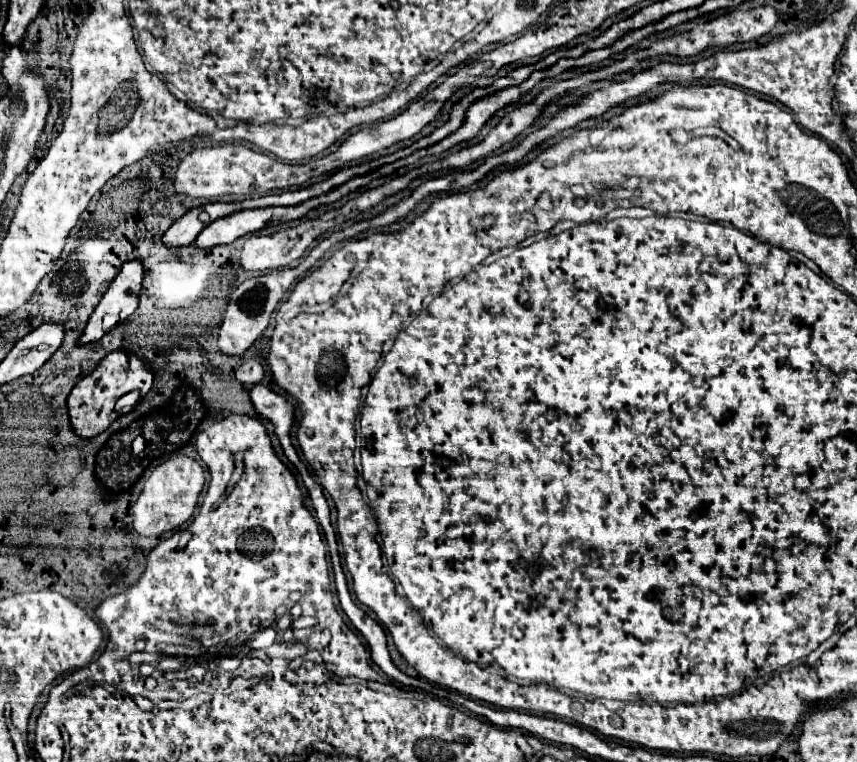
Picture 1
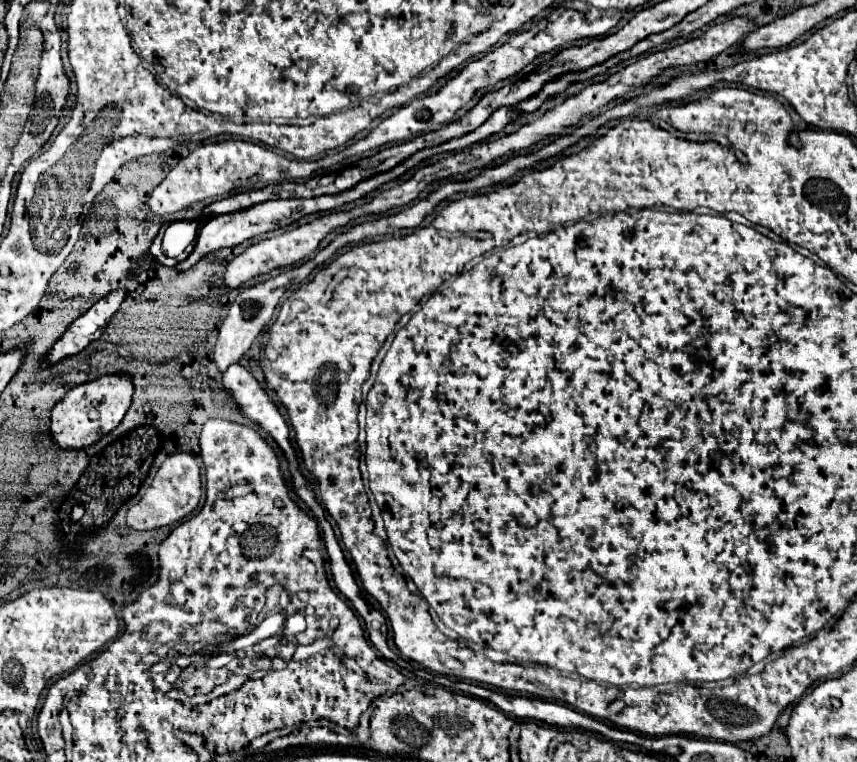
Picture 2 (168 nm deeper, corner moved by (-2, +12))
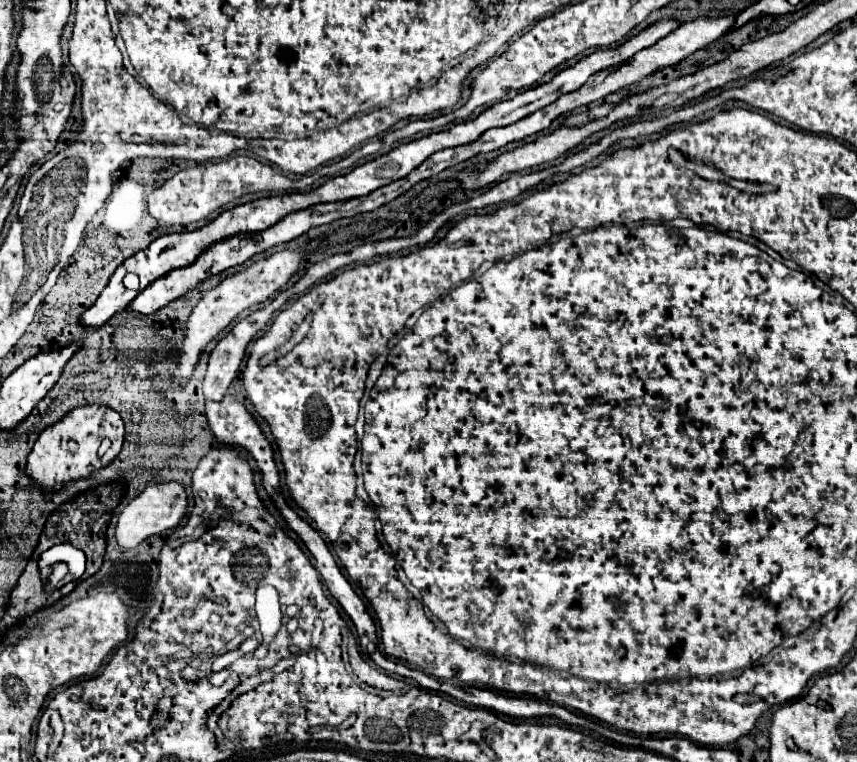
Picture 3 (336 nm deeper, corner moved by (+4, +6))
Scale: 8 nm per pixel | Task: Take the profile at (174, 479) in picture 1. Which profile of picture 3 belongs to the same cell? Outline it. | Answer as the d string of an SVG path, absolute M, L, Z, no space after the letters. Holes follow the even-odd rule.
M158 483L158 485L148 485L134 501L122 507L116 523L116 541L122 549L134 549L138 547L144 539L156 533L164 533L168 529L174 529L180 519L186 513L186 493L180 483Z

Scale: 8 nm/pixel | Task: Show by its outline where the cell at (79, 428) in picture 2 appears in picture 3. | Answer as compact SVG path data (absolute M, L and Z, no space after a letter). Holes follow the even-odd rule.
M100 405L78 407L40 435L32 453L28 455L26 475L44 493L62 491L66 483L78 479L90 479L94 471L110 465L120 453L122 441L124 441L124 423L114 409ZM102 443L104 443L104 455L98 453Z

